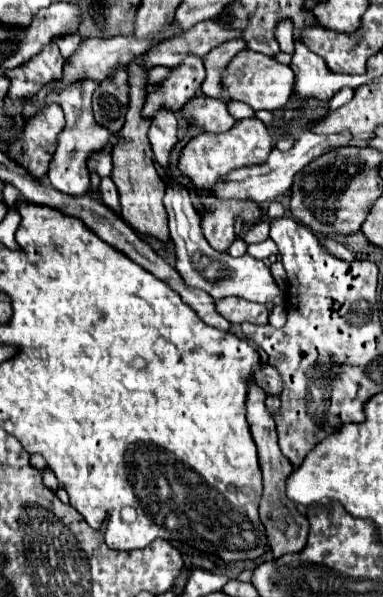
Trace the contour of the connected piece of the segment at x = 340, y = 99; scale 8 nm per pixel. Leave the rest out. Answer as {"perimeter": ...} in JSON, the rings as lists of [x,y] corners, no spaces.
{"perimeter":[[[344,87],[344,89],[340,89],[334,97],[332,97],[332,101],[330,101],[330,109],[338,109],[340,105],[346,105],[350,99],[352,99],[352,89],[348,89],[348,87]]]}

